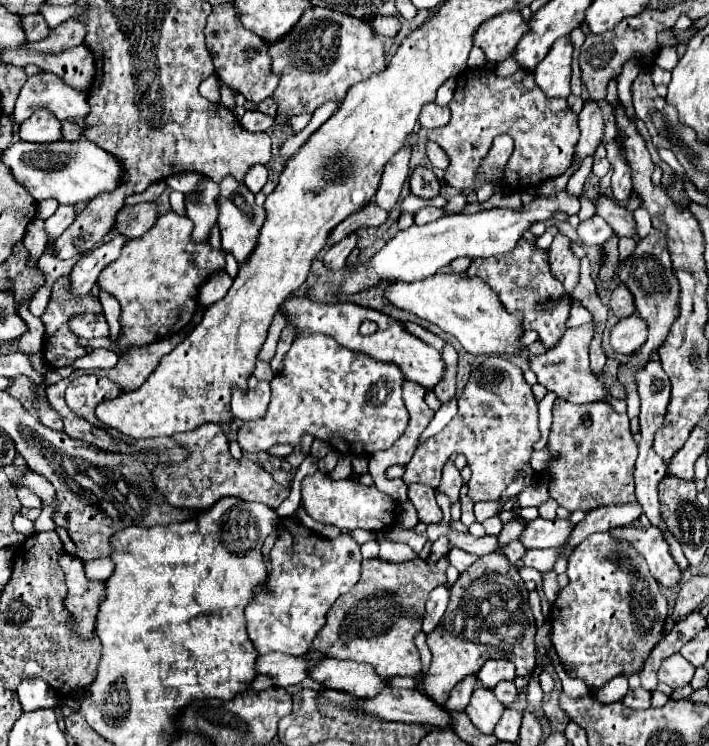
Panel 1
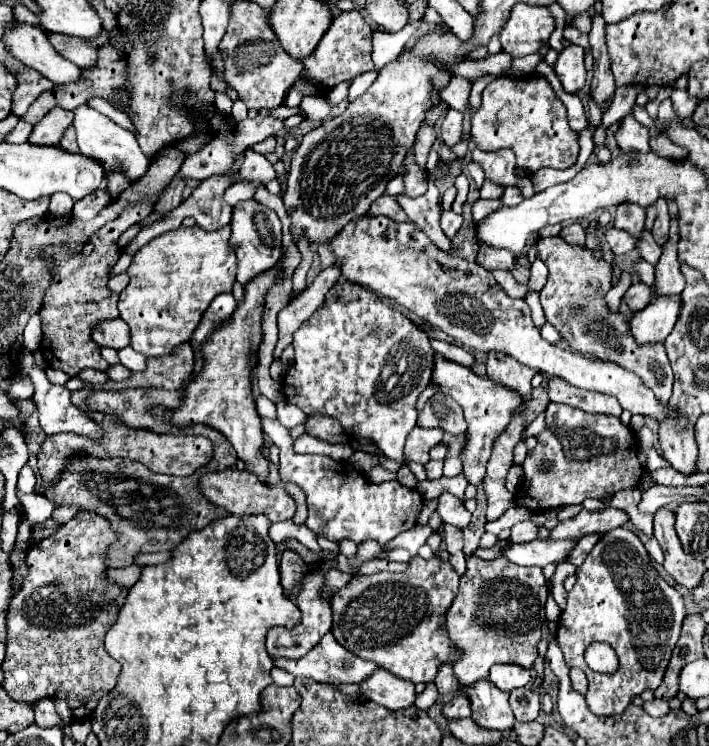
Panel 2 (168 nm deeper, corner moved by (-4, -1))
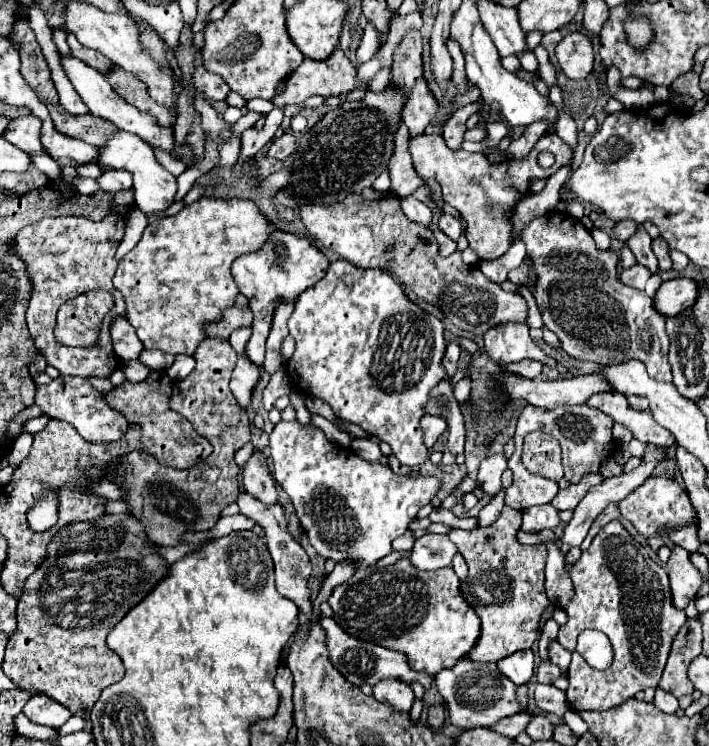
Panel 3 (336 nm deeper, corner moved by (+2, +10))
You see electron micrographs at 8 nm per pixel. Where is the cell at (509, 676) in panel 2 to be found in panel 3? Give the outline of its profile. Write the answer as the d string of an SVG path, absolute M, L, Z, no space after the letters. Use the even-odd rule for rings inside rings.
M533 651L513 653L505 659L501 659L497 665L499 665L501 673L507 675L515 685L525 685L533 677L535 655L533 655Z

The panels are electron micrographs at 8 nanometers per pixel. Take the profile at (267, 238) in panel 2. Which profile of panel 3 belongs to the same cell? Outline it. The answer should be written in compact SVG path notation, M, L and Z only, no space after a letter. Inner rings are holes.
M275 231L257 253L243 255L233 263L233 277L235 277L241 293L247 297L249 307L255 315L253 325L251 325L253 335L245 347L245 355L253 365L257 365L257 367L263 365L265 339L267 339L269 329L271 329L275 307L281 301L295 303L297 297L305 289L313 287L317 281L321 281L321 277L325 277L327 267L329 267L329 261L319 251L317 245L313 245L305 237L297 237L291 233L283 233L283 231L281 233Z

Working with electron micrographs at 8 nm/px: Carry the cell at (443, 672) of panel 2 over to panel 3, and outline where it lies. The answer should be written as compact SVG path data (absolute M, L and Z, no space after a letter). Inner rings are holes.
M463 657L455 667L439 671L435 685L447 703L451 725L459 729L491 727L497 721L521 711L521 705L515 697L517 687L493 663L479 663Z

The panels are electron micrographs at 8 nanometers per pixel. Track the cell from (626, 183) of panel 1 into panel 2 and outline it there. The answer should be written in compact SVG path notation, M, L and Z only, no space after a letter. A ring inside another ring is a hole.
M621 204L621 206L617 206L613 226L621 228L621 230L627 230L633 238L639 238L641 230L645 226L645 208L639 208L639 204Z

